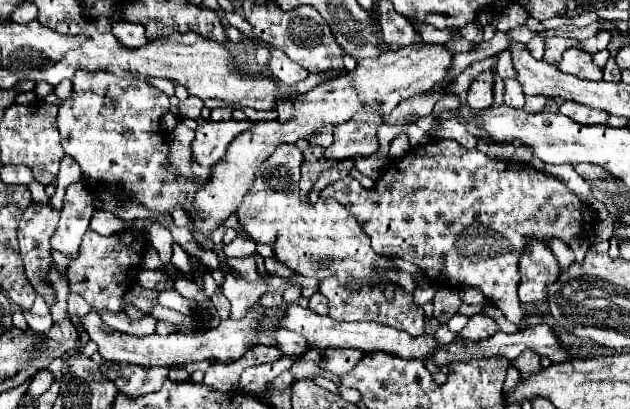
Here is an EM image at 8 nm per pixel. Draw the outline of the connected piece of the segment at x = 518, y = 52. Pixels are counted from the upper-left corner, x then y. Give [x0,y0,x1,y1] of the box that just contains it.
[510,43,614,113]

